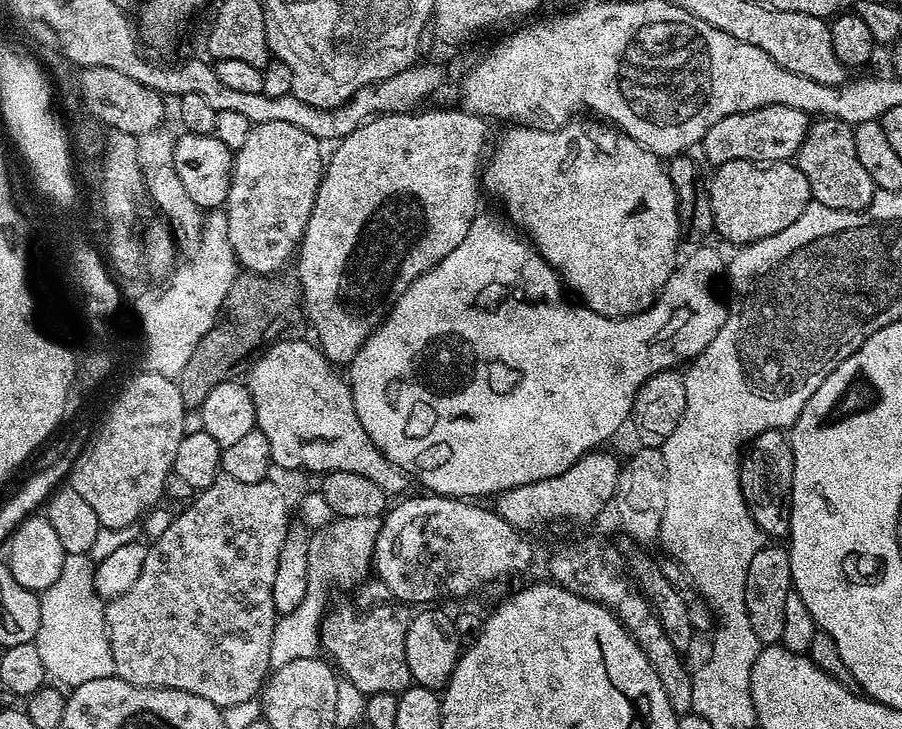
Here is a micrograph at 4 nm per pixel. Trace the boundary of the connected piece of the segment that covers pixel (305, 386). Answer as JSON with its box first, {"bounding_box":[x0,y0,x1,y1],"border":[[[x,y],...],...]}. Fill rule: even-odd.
{"bounding_box":[246,338,406,497],"border":[[[280,338],[269,343],[251,361],[252,369],[248,372],[248,380],[246,379],[247,390],[254,402],[256,427],[262,430],[262,434],[266,434],[266,442],[270,442],[273,465],[277,469],[305,468],[306,471],[317,474],[325,472],[362,474],[370,478],[370,482],[382,486],[382,490],[387,492],[389,497],[399,497],[401,495],[399,492],[404,488],[406,474],[398,466],[394,466],[394,462],[387,460],[382,450],[374,446],[366,430],[362,430],[362,422],[358,422],[358,414],[354,410],[352,389],[348,387],[345,377],[341,373],[340,376],[336,373],[339,371],[329,364],[315,343],[307,344],[304,340],[284,339]]]}

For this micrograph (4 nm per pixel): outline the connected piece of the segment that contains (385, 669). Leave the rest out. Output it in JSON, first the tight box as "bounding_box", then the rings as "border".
{"bounding_box":[320,603,414,694],"border":[[[391,603],[380,604],[369,612],[333,607],[325,615],[324,623],[320,627],[323,651],[329,652],[327,655],[334,661],[339,675],[354,682],[354,686],[358,686],[358,690],[366,694],[374,692],[399,694],[414,684],[410,666],[406,666],[406,630],[410,612],[403,603]]]}

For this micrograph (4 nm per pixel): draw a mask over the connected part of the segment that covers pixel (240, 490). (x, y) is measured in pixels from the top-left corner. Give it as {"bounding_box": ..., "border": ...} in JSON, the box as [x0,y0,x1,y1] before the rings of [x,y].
{"bounding_box":[104,475,290,710],"border":[[[219,475],[209,488],[201,488],[195,493],[194,499],[187,505],[185,512],[180,512],[168,524],[168,529],[150,544],[146,558],[142,562],[142,574],[138,574],[138,582],[130,586],[124,596],[111,597],[104,604],[104,626],[110,642],[110,650],[114,658],[116,675],[121,680],[137,684],[143,688],[173,688],[186,690],[190,694],[198,694],[198,698],[206,698],[206,702],[214,702],[221,710],[236,704],[236,668],[232,668],[232,656],[228,656],[228,664],[224,664],[224,652],[220,652],[220,636],[228,640],[232,632],[232,624],[236,624],[236,600],[240,596],[268,596],[268,584],[274,586],[274,574],[278,570],[280,551],[284,545],[284,535],[288,533],[290,519],[288,520],[288,500],[278,485],[272,484],[271,479],[262,482],[238,482],[238,478]]]}

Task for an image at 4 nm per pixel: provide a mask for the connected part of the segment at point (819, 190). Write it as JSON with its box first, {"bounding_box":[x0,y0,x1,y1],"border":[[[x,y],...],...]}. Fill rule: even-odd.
{"bounding_box":[796,118,877,212],"border":[[[816,118],[796,155],[796,165],[810,183],[812,200],[839,212],[863,212],[873,200],[877,187],[862,167],[854,146],[854,128],[846,121]]]}

